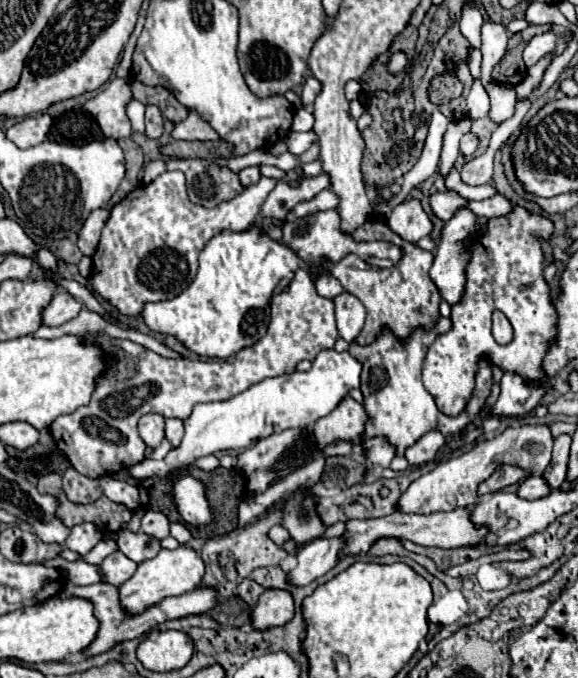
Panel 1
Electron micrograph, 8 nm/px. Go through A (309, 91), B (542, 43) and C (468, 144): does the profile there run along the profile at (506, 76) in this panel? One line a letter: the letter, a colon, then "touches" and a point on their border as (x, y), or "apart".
A: apart
B: touches (527, 43)
C: apart

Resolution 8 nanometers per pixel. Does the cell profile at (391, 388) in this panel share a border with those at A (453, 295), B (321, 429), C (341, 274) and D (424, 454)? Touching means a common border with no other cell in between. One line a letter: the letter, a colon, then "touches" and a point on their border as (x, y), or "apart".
A: apart
B: touches (367, 419)
C: touches (393, 334)
D: touches (423, 435)

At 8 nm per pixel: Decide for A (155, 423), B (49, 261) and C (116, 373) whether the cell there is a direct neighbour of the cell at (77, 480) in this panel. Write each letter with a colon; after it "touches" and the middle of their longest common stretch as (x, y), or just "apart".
A: apart
B: apart
C: touches (82, 473)

